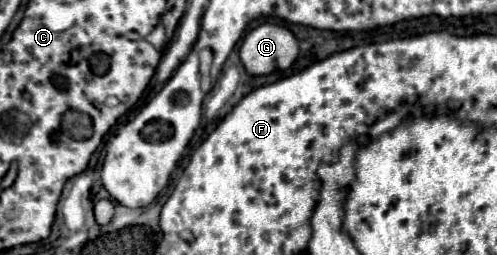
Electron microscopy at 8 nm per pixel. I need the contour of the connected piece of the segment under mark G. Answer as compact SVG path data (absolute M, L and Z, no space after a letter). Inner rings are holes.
M262 23L254 27L242 41L240 61L244 69L254 75L270 75L278 69L288 69L298 57L298 41L282 25Z

